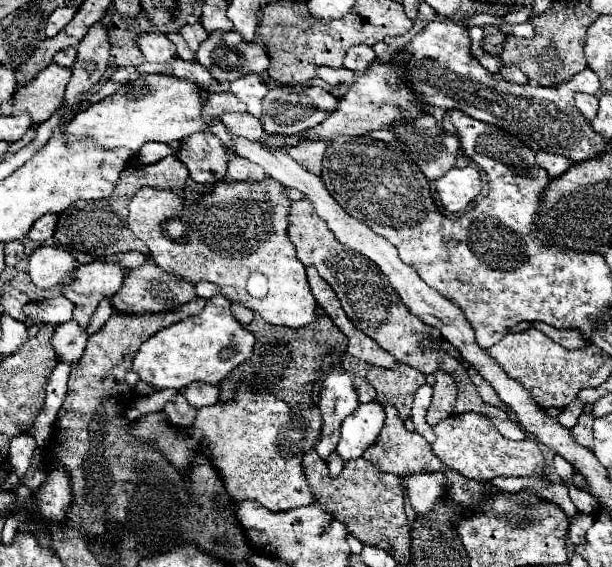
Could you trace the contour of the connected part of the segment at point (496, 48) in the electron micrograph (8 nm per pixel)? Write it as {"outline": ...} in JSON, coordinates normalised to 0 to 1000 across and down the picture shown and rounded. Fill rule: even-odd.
{"outline":[[[820,62],[791,65],[791,86],[794,86],[801,97],[817,97],[817,93],[820,93],[820,76],[824,76],[824,65],[820,65]]]}

